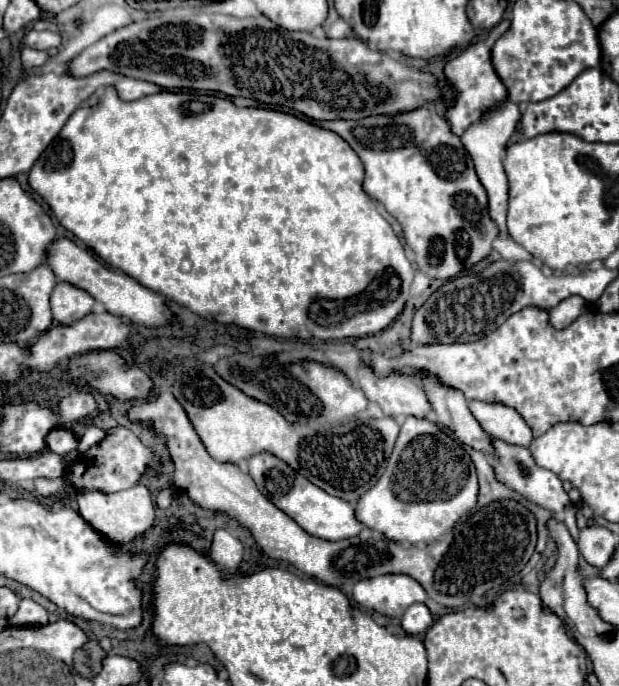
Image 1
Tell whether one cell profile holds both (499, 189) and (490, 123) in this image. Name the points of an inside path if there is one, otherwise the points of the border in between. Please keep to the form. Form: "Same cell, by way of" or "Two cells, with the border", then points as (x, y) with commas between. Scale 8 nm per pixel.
Same cell, by way of (490, 156)

